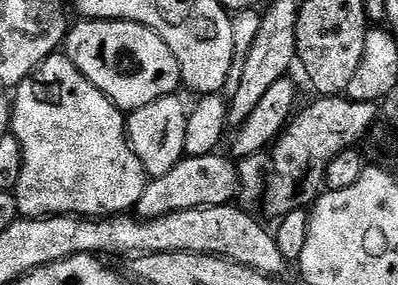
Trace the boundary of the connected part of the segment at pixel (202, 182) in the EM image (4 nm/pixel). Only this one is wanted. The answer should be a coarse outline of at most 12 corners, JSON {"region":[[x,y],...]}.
{"region":[[222,153],[183,157],[151,178],[136,208],[155,219],[224,207],[240,167]]}

